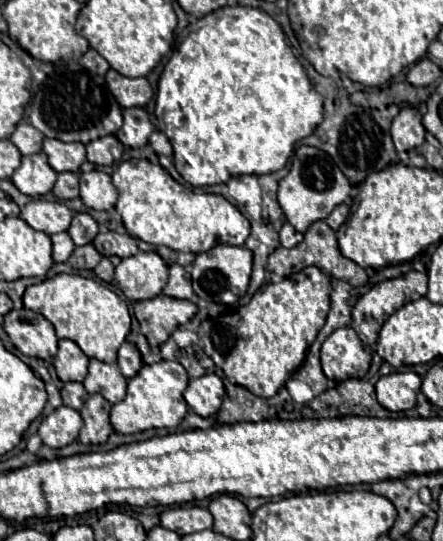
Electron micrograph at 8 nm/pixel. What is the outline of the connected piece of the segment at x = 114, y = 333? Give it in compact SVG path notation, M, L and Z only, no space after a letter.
M57 274L29 286L23 294L23 304L25 308L43 314L55 326L57 338L73 340L85 356L107 364L117 362L117 350L130 332L131 316L127 304L101 281L77 274Z

